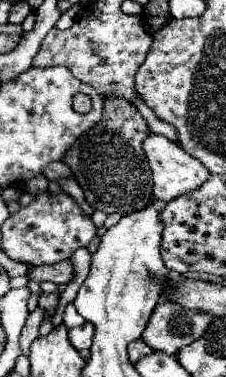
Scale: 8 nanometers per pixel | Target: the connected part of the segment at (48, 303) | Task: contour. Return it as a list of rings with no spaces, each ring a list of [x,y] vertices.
[[[60,293],[40,295],[40,301],[38,301],[38,305],[46,309],[46,315],[52,315],[52,313],[54,313],[54,309],[56,309],[56,303],[58,303],[58,297],[60,297]]]

